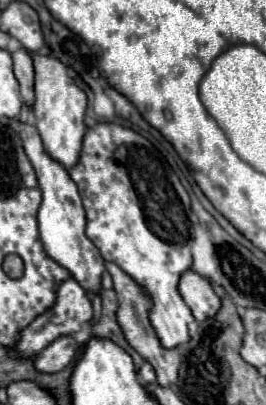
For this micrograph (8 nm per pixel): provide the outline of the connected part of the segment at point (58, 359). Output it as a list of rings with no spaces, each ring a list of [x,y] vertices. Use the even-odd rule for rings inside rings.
[[[60,336],[50,346],[46,346],[40,354],[34,358],[34,368],[44,374],[56,374],[64,370],[72,358],[74,358],[74,338]]]

